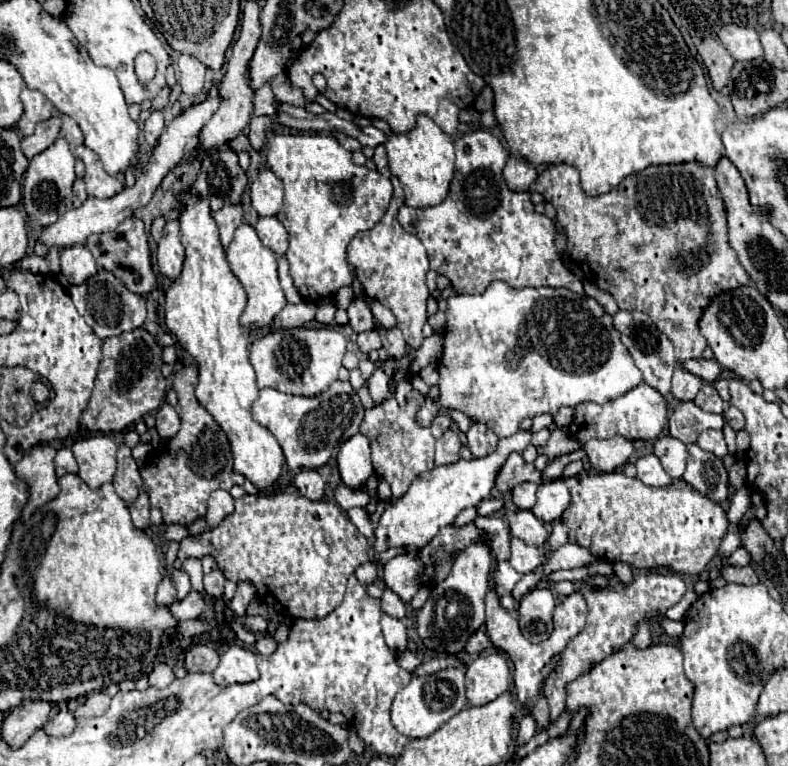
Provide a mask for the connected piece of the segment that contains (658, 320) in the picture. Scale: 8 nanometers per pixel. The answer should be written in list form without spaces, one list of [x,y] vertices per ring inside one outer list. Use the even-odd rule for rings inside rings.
[[[559,163],[559,165],[551,165],[547,167],[539,179],[533,181],[533,185],[529,187],[529,191],[537,191],[545,197],[547,203],[551,203],[557,211],[557,225],[565,229],[567,233],[567,253],[571,255],[571,259],[581,267],[583,275],[589,277],[589,281],[597,283],[599,289],[611,293],[619,305],[619,309],[625,309],[625,311],[645,311],[651,321],[671,339],[671,343],[675,345],[675,359],[681,363],[685,359],[699,359],[703,349],[707,347],[707,339],[701,335],[701,329],[699,329],[699,319],[701,315],[705,313],[705,309],[709,307],[709,303],[713,299],[717,299],[719,293],[725,293],[725,291],[731,291],[731,289],[737,289],[737,287],[743,287],[743,285],[749,285],[749,275],[747,271],[741,267],[735,251],[729,247],[727,243],[727,213],[725,213],[725,203],[721,199],[721,193],[717,189],[717,181],[715,181],[715,173],[711,167],[701,167],[699,163],[681,163],[681,165],[657,165],[657,167],[647,167],[645,171],[635,173],[635,175],[629,175],[625,177],[615,189],[611,189],[609,193],[603,193],[603,195],[597,195],[597,197],[591,197],[587,195],[581,185],[579,185],[579,171],[569,165],[569,163]]]

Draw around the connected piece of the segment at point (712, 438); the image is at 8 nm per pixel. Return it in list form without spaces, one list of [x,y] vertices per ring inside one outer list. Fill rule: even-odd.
[[[713,429],[703,431],[697,439],[697,445],[703,447],[705,451],[715,453],[719,459],[723,459],[727,455],[727,443],[723,439],[723,431],[713,431]]]

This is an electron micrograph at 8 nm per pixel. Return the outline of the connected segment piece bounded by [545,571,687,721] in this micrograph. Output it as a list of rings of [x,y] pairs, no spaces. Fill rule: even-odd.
[[[637,571],[633,575],[633,581],[627,585],[617,575],[605,577],[605,575],[589,575],[587,579],[579,581],[577,593],[581,593],[587,601],[589,613],[587,623],[579,635],[575,635],[565,651],[559,655],[557,667],[549,673],[545,683],[545,697],[549,699],[551,709],[551,721],[559,717],[559,713],[565,709],[565,685],[569,681],[575,681],[581,675],[587,675],[595,665],[599,665],[605,657],[613,655],[615,651],[623,649],[627,643],[633,641],[637,635],[639,623],[647,623],[651,629],[651,637],[663,635],[663,625],[657,621],[657,613],[665,615],[669,607],[679,603],[679,599],[685,595],[685,581],[679,573],[659,573],[659,571]]]

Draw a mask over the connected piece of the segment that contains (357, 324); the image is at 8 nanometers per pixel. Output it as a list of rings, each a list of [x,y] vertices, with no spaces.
[[[353,299],[349,309],[347,309],[347,315],[349,315],[349,325],[355,333],[361,333],[361,331],[369,331],[373,329],[373,313],[371,309],[365,305],[365,301],[361,299]]]

